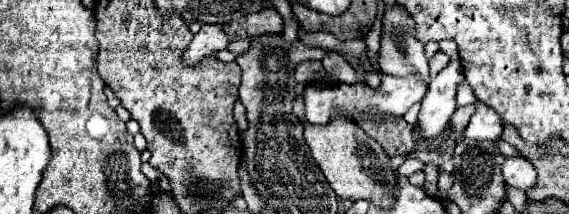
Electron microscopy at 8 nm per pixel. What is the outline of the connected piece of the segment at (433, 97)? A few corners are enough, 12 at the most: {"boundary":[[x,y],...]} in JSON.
{"boundary":[[452,59],[428,85],[418,113],[426,139],[456,111],[462,65]]}

